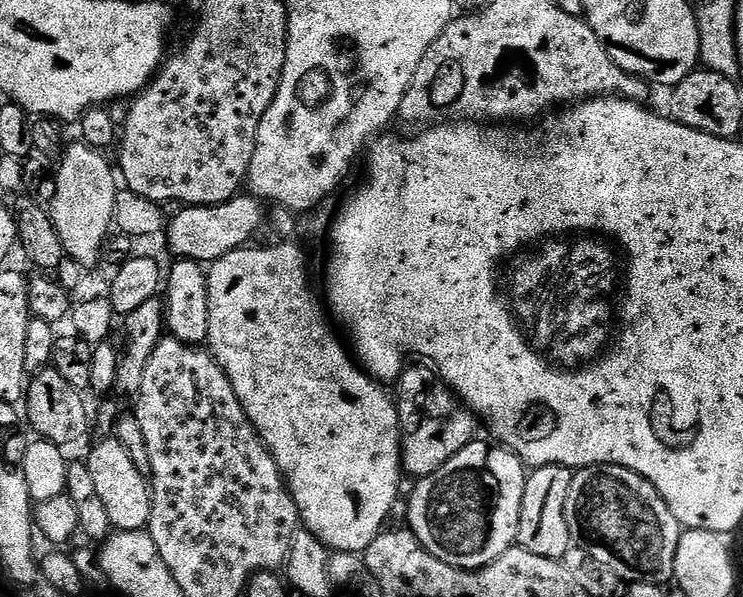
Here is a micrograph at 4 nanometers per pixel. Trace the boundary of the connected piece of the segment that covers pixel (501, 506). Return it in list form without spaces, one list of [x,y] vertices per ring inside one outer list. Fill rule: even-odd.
[[[483,438],[473,440],[458,450],[442,470],[423,477],[408,500],[407,527],[419,536],[420,545],[427,552],[456,568],[475,570],[488,567],[517,543],[520,534],[520,515],[529,473],[524,461],[511,448],[495,447],[491,448]]]

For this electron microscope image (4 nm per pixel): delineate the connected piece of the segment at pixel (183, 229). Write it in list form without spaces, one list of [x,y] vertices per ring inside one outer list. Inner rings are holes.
[[[237,194],[227,204],[197,204],[181,207],[179,211],[166,224],[166,237],[173,257],[197,261],[204,266],[245,247],[251,241],[248,239],[259,230],[260,223],[263,225],[266,220],[265,205],[251,194]]]

